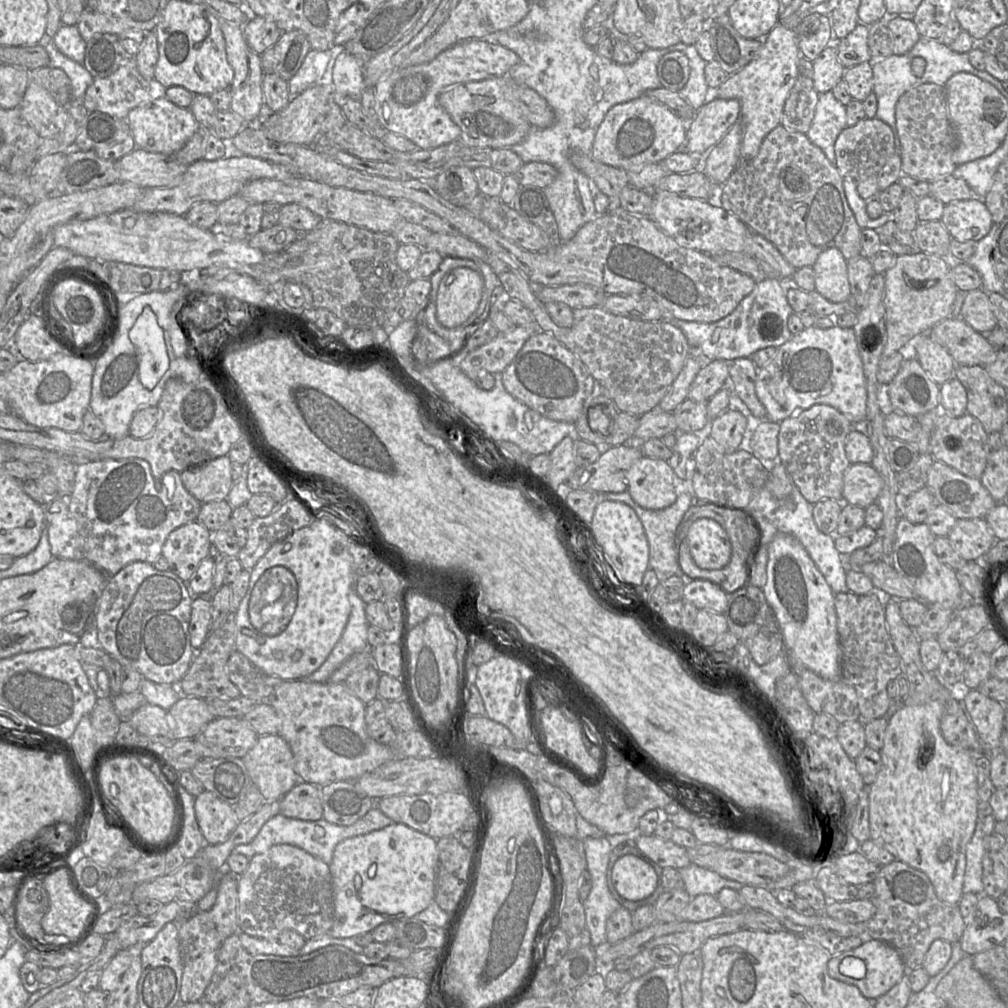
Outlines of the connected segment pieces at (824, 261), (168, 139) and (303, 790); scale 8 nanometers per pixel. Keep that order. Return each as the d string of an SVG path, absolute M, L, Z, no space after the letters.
M831 247L820 253L812 267L815 290L825 299L840 303L850 297L847 260L838 248Z
M155 91L146 103L132 109L126 118L137 147L149 152L175 154L200 129L189 108L181 108Z
M299 781L280 799L280 814L305 821L323 819L320 787Z

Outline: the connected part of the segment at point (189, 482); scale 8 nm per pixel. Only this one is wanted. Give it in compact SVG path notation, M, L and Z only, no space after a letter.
M228 455L190 467L180 475L186 490L202 504L226 500L233 485Z

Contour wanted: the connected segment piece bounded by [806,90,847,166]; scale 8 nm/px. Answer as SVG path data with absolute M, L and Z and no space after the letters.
M832 90L820 93L814 118L806 135L835 166L835 142L845 127L846 106L834 96Z

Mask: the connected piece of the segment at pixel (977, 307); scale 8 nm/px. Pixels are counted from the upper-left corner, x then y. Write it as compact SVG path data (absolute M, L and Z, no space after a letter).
M982 288L971 290L966 294L961 307L961 318L975 331L984 335L998 327L988 293Z

